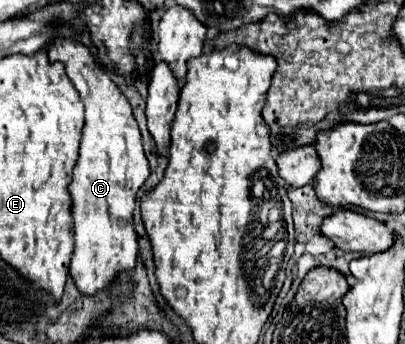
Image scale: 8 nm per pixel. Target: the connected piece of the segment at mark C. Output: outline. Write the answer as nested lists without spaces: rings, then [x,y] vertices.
[[[54,38],[48,46],[48,60],[60,60],[66,66],[66,74],[74,88],[80,92],[80,100],[86,106],[86,126],[80,142],[80,158],[72,172],[72,182],[68,186],[72,198],[72,234],[74,234],[74,250],[70,260],[70,276],[80,290],[80,294],[94,296],[100,290],[106,290],[122,272],[134,270],[138,258],[138,236],[132,226],[132,212],[136,204],[136,194],[144,186],[150,176],[150,166],[142,150],[142,138],[132,114],[132,106],[128,98],[120,92],[120,88],[110,80],[102,66],[96,64],[90,48],[72,38]]]

